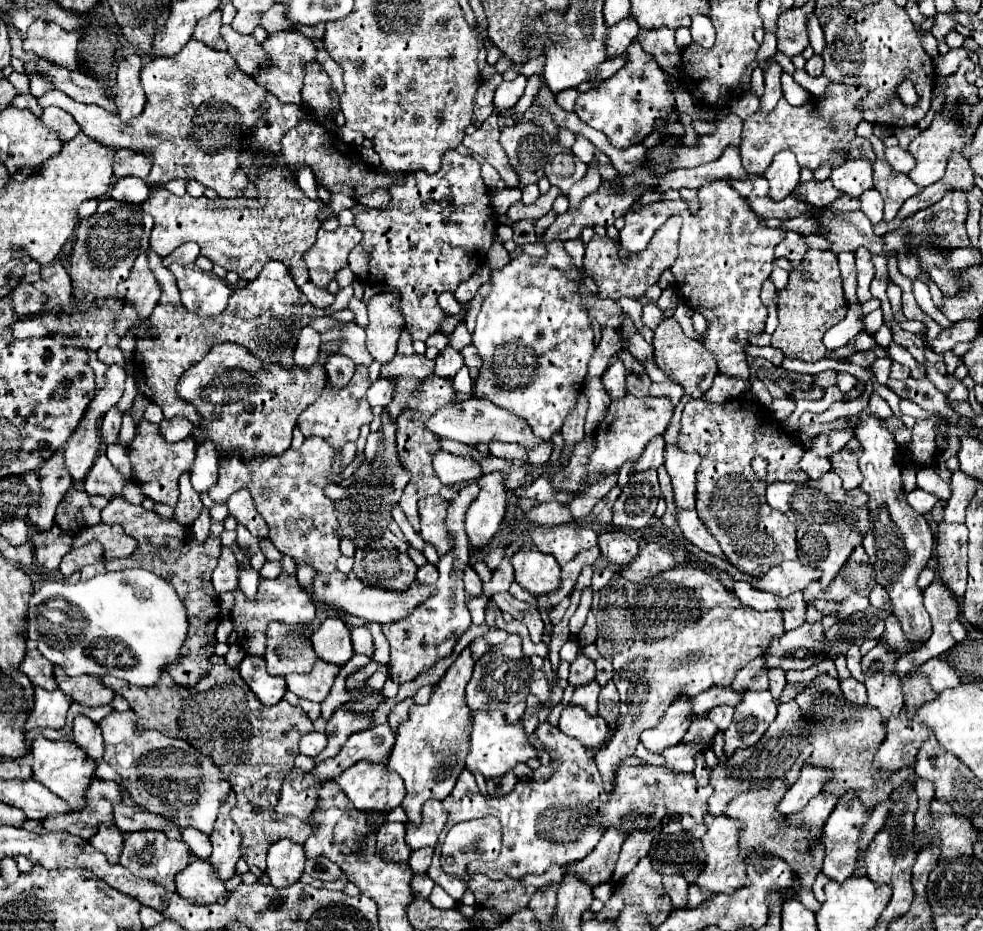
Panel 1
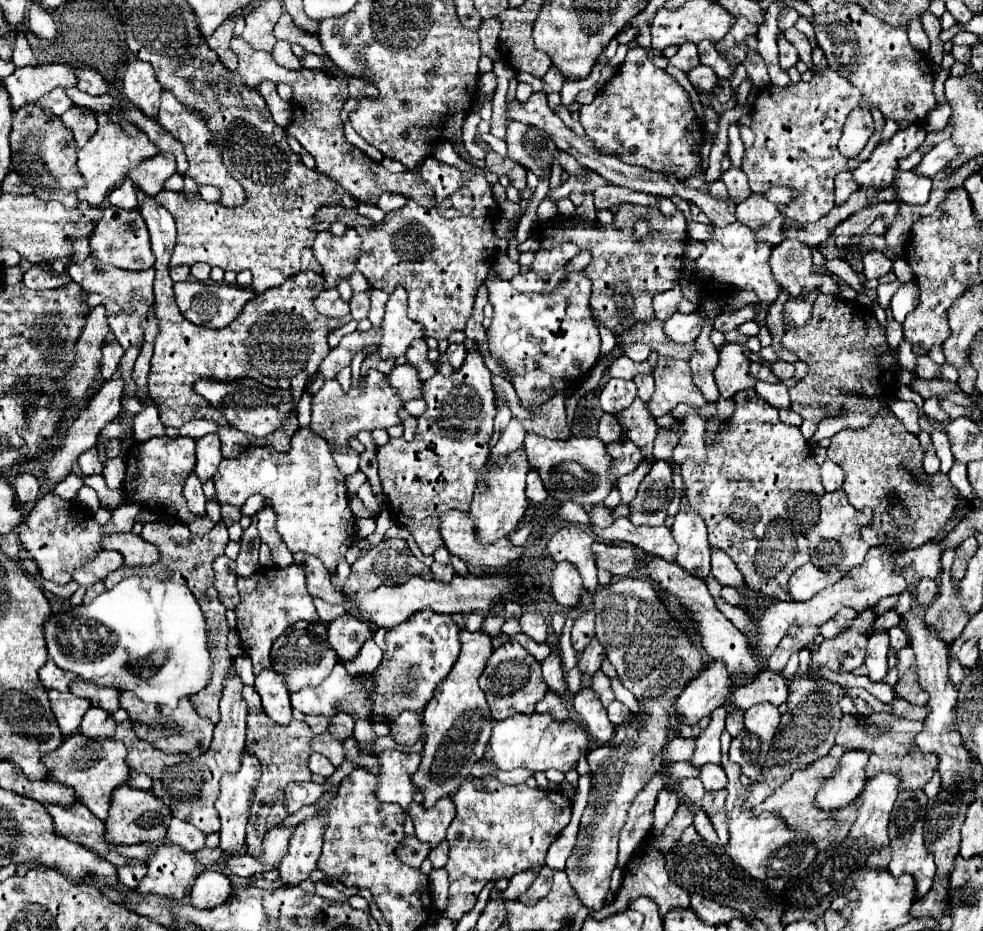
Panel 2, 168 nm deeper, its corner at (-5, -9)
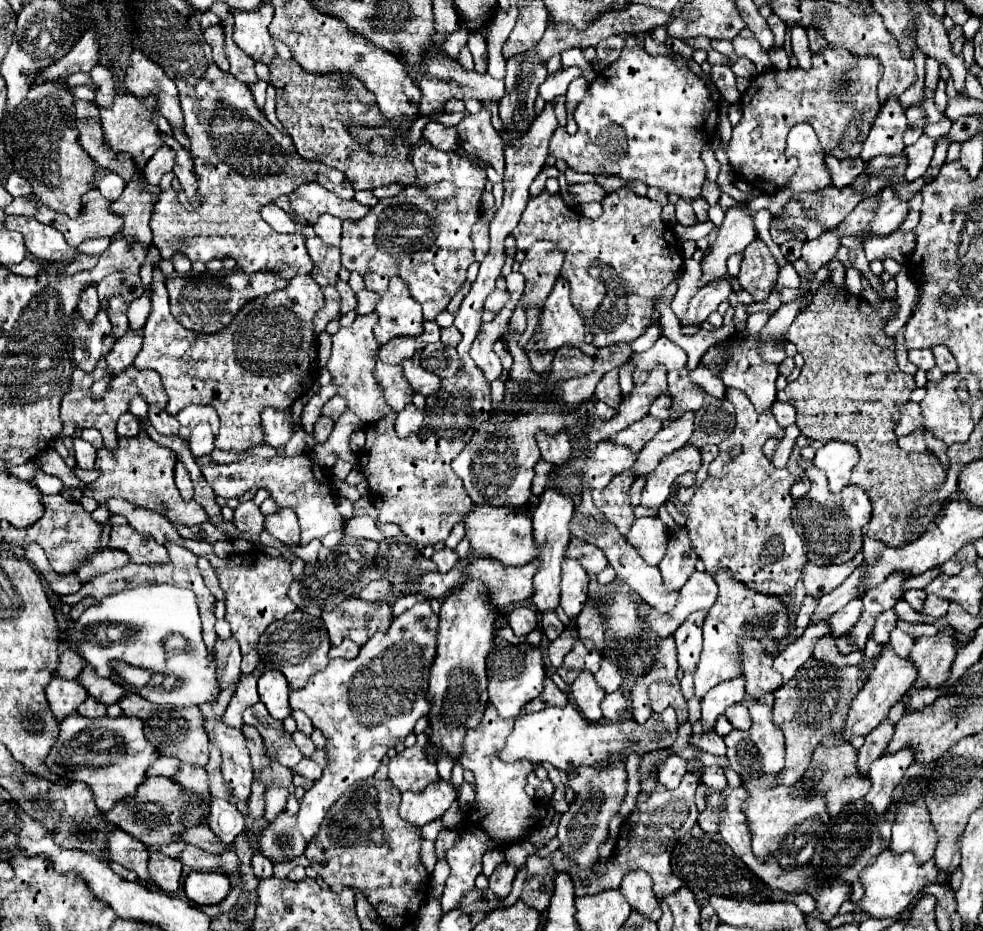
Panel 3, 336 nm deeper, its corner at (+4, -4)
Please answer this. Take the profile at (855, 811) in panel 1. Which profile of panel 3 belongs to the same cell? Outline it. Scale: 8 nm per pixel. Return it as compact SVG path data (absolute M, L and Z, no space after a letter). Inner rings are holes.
M903 748L895 754L883 754L869 766L867 776L871 780L871 790L865 796L865 804L869 804L877 812L877 816L883 816L887 812L891 792L899 784L911 762L913 762L911 748Z

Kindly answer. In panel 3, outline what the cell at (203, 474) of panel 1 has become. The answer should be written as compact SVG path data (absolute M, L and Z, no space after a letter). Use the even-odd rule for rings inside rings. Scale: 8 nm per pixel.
M199 424L191 430L191 436L189 436L189 448L191 448L191 454L195 458L199 456L207 456L213 452L213 432L211 432L211 426L209 424Z

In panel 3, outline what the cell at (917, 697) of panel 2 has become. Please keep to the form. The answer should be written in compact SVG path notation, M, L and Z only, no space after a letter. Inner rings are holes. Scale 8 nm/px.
M949 626L937 636L921 636L915 640L909 660L917 668L917 680L925 684L925 688L939 688L947 676L949 668L957 654L955 632Z

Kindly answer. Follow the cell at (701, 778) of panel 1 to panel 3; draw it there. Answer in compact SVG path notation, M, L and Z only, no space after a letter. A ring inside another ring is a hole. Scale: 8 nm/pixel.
M709 766L701 772L701 780L715 792L721 792L725 786L727 786L727 780L725 780L725 774L723 774L723 768L721 766Z

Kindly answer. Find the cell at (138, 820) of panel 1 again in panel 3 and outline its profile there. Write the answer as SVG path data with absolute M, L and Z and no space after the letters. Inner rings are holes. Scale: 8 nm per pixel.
M197 824L193 828L185 828L177 834L183 842L187 844L193 844L197 848L203 848L211 854L221 854L223 852L223 844L217 840L217 836L209 830L207 824Z

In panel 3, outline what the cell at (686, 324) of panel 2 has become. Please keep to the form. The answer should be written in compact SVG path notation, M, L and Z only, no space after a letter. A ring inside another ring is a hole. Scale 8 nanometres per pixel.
M713 282L703 286L689 302L689 308L685 312L685 316L679 320L681 326L689 326L689 324L703 324L707 320L707 316L711 312L717 310L717 306L727 300L727 296L731 294L731 286L727 282Z

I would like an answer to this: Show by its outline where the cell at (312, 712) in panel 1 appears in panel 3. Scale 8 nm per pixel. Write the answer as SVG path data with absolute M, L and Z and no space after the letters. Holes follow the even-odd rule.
M293 712L293 716L295 716L295 722L297 722L297 730L301 730L303 734L307 734L307 736L311 736L311 732L313 732L313 724L311 724L311 720L303 714L303 712Z

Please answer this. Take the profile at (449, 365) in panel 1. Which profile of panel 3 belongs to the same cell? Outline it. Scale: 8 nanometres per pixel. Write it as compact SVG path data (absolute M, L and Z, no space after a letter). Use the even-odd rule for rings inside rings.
M455 326L445 328L445 330L441 330L441 342L443 342L445 346L457 346L457 344L461 342L461 334L457 332Z

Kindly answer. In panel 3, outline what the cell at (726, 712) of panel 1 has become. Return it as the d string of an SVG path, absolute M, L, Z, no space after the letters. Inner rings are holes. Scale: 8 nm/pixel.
M733 704L733 706L729 706L729 708L725 710L725 716L727 716L727 720L731 722L731 726L737 728L737 730L747 730L747 728L751 728L751 718L749 718L749 712L747 712L747 708L745 708L743 704Z

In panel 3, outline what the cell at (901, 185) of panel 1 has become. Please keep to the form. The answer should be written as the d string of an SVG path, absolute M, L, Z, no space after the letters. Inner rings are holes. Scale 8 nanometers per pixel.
M921 136L913 146L905 148L905 158L907 158L905 180L907 182L913 182L925 174L933 158L933 148L935 148L935 142L929 136Z

